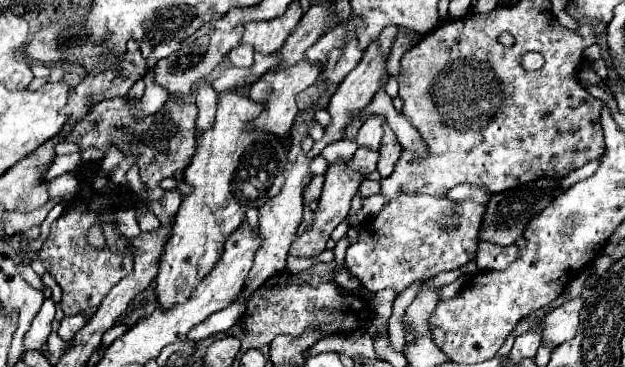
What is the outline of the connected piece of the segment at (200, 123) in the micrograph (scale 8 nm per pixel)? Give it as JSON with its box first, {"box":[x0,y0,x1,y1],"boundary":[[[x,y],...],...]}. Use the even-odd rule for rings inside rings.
{"box":[195,87,217,139],"boundary":[[[213,87],[197,89],[195,103],[199,109],[199,119],[195,125],[195,139],[197,139],[197,133],[201,133],[201,129],[209,129],[209,125],[213,123],[213,113],[217,111],[217,93],[213,91]]]}

